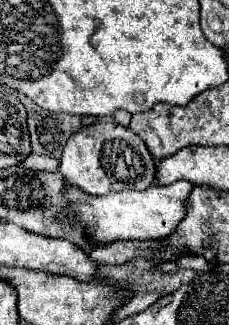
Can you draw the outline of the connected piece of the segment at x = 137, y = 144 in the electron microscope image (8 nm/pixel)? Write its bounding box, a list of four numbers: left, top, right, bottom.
[60,121,154,195]

